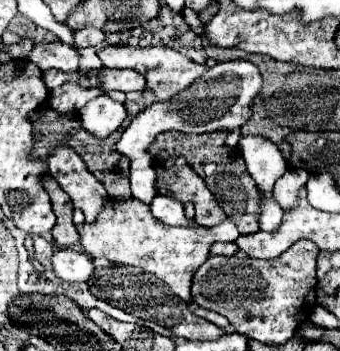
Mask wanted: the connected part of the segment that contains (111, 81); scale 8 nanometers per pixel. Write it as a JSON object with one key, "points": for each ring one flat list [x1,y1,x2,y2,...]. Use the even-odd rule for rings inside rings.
{"points":[[101,69,99,77,101,77,101,91,111,89,131,93,131,91,145,91,147,87,145,77,133,69,115,69,115,71]]}

